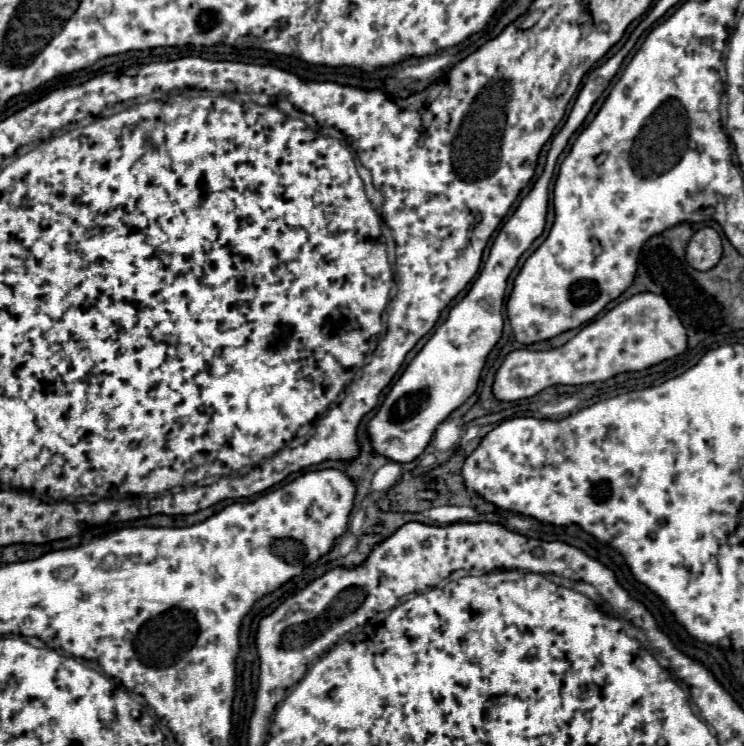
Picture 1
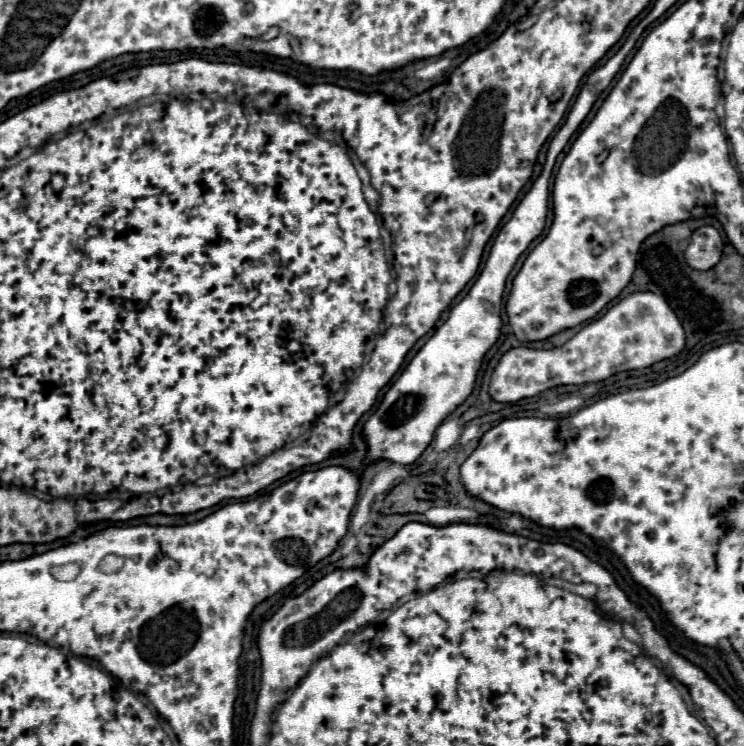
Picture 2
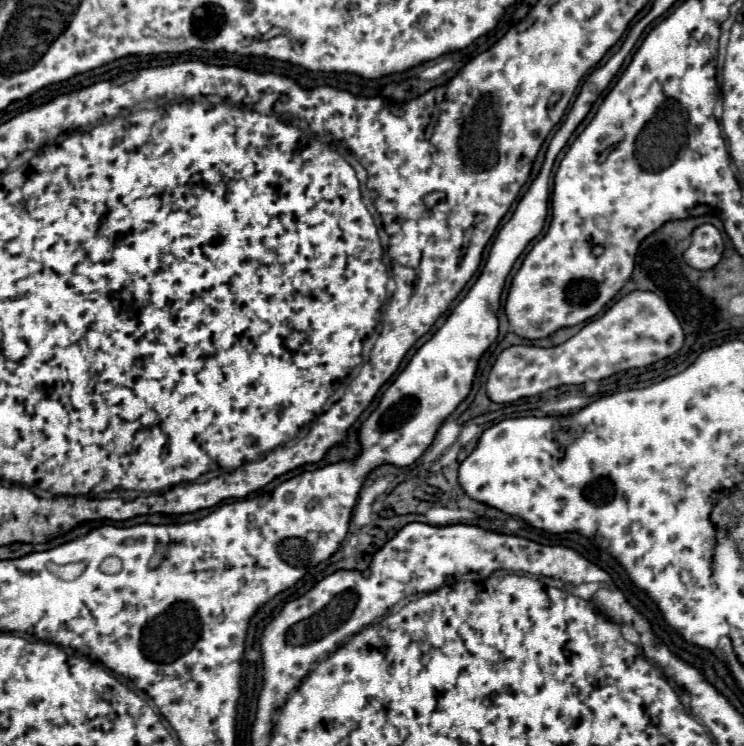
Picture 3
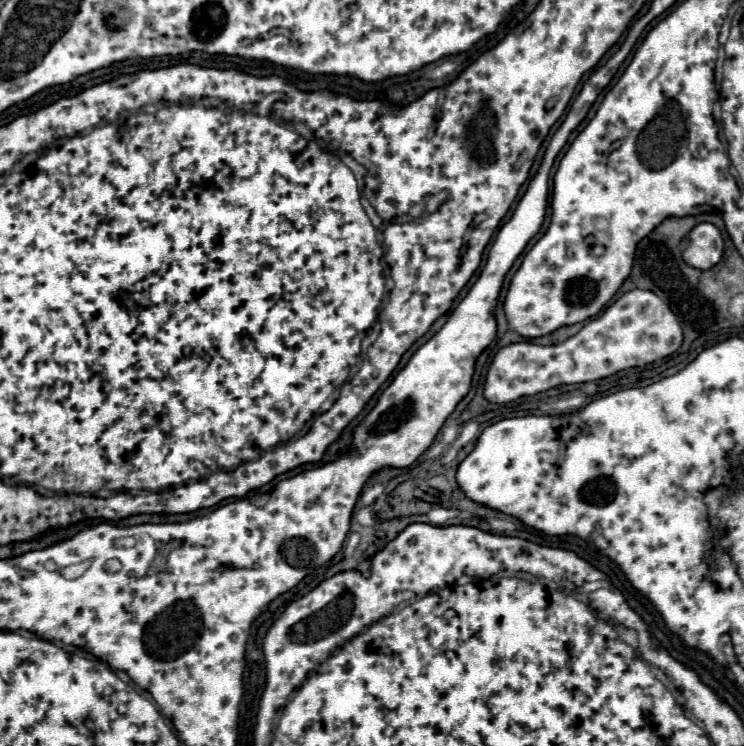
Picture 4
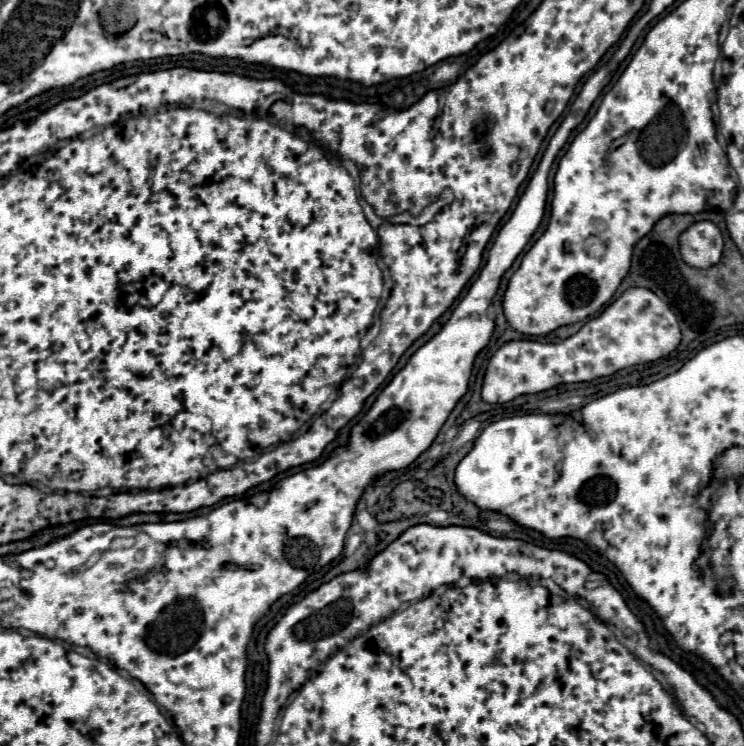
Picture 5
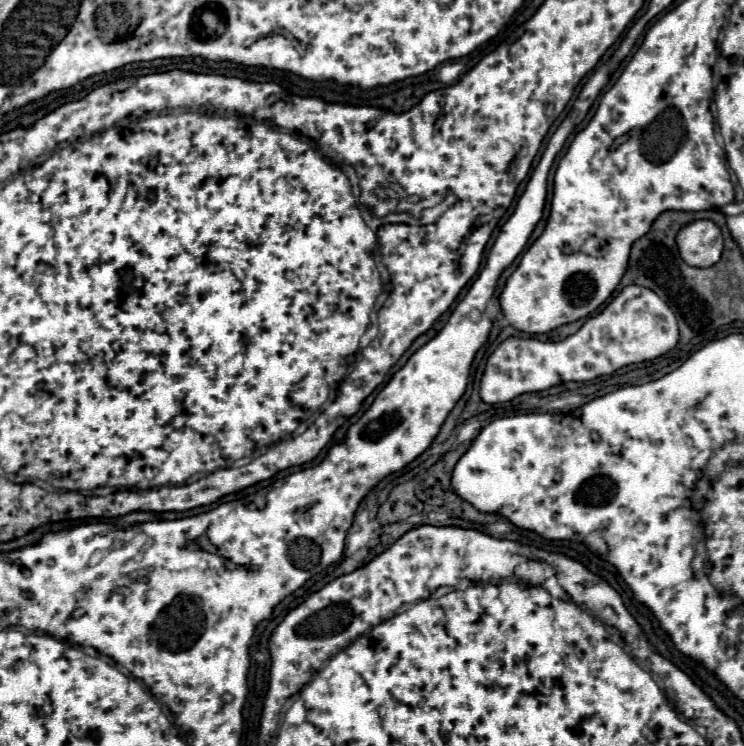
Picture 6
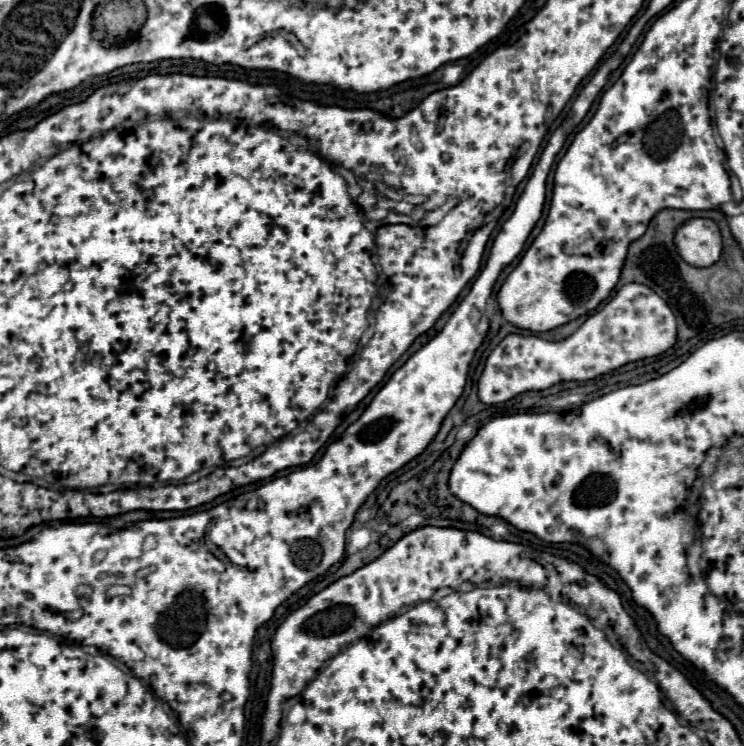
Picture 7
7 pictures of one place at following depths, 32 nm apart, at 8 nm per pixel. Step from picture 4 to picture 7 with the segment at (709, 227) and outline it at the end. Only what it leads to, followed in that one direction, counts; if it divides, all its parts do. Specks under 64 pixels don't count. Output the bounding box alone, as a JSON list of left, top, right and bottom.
[674,218,722,266]

